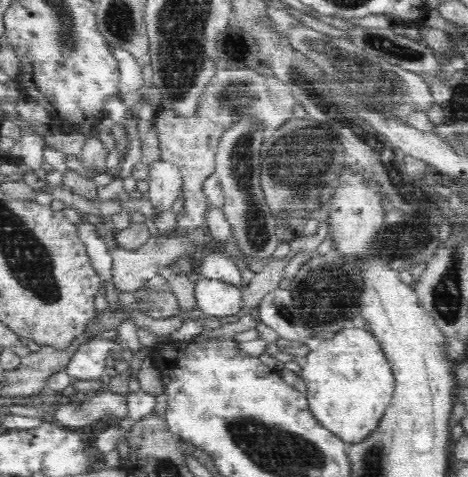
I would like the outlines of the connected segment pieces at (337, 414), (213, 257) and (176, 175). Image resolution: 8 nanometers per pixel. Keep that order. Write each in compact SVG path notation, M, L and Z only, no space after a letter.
M352 327L342 328L329 339L316 341L311 351L301 359L302 370L299 373L307 389L307 402L312 415L344 443L359 444L370 437L379 426L380 418L392 403L395 379L390 364L377 340L367 329Z
M210 253L209 255L201 255L202 262L197 266L198 274L201 278L218 279L228 284L242 288L242 276L240 268L232 260L232 258L222 253Z
M158 160L149 165L148 197L153 206L154 215L167 211L176 202L182 189L182 176L179 168L170 162Z

